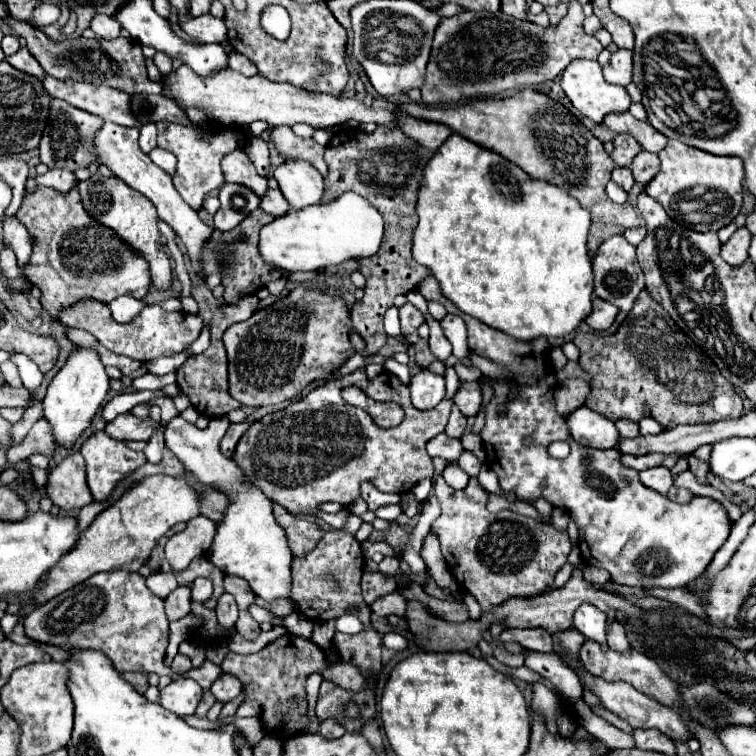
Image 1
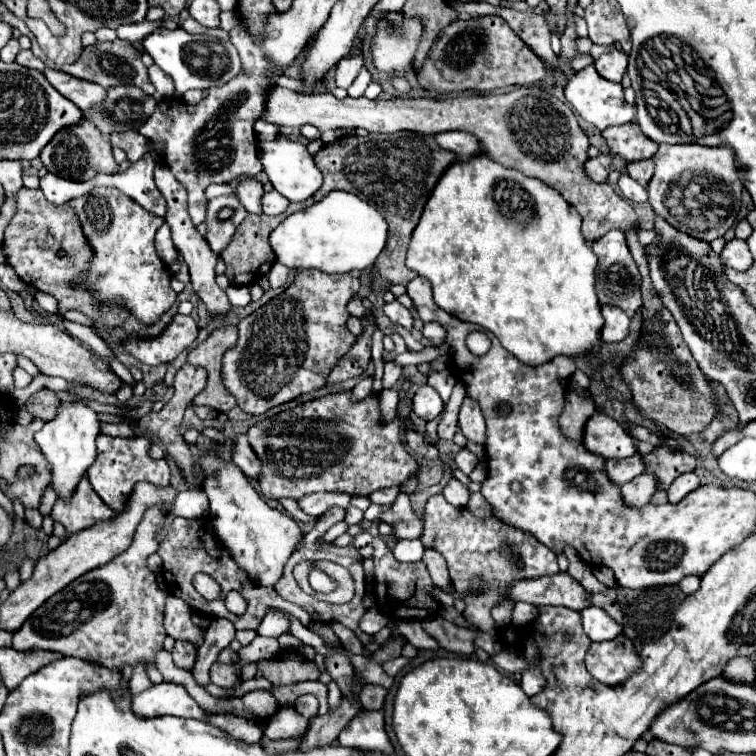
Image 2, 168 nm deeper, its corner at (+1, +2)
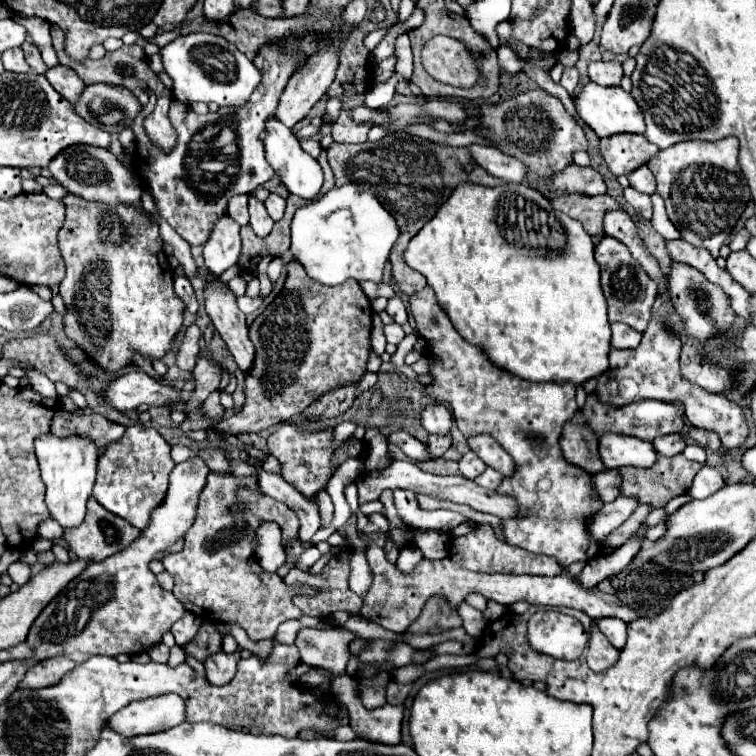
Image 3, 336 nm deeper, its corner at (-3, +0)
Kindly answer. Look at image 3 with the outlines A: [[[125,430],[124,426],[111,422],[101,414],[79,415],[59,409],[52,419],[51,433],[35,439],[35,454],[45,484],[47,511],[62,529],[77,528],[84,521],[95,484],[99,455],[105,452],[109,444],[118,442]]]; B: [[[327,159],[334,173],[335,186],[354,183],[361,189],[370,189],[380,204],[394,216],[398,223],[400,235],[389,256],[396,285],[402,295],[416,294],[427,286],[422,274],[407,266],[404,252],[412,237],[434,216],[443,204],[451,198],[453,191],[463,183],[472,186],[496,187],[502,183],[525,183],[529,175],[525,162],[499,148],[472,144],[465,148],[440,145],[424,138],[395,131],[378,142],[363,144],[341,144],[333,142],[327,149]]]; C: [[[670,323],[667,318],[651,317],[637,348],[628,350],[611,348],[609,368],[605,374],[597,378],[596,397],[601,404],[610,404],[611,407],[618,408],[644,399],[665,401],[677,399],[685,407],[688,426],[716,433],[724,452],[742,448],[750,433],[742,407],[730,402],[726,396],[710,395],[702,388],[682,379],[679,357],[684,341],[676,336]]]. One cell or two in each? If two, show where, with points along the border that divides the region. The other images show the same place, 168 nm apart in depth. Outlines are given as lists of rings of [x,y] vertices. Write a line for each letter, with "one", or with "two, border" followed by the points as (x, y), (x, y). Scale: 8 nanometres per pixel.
A: two, border (51, 432), (61, 438), (74, 434), (88, 438), (94, 443), (99, 454)
B: two, border (469, 147), (471, 155), (488, 172), (503, 182)
C: one

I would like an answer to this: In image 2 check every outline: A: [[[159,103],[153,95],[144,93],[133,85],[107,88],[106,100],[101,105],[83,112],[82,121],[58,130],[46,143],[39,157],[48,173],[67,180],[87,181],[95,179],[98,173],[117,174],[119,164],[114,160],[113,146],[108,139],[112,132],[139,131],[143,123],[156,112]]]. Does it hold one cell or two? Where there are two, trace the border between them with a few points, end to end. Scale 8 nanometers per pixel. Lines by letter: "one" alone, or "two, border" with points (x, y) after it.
A: two, border (83, 117), (87, 117), (107, 136)

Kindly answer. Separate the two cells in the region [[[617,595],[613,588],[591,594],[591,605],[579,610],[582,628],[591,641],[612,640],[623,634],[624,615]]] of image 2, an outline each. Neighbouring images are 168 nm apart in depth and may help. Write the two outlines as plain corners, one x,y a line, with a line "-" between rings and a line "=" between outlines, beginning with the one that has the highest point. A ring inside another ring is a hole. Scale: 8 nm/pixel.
613,588
606,589
602,593
591,594
591,605
598,606
602,610
606,611
606,614
610,616
611,619
614,619
617,624
623,625
624,615
622,613
621,607
617,602
616,591
=
590,605
579,610
579,619
591,641
612,640
623,634
623,627
598,606

